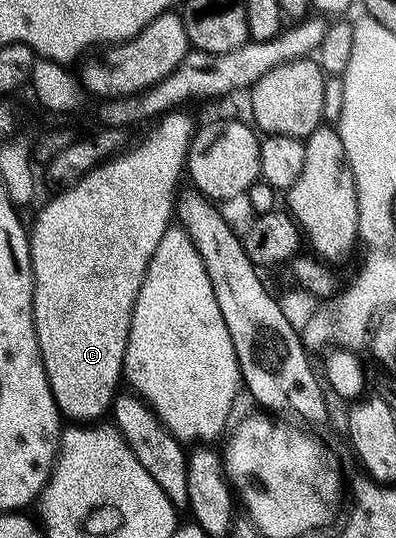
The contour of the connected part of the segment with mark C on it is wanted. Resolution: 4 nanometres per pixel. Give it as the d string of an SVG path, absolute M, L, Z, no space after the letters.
M172 112L164 114L150 127L151 131L140 140L139 143L128 145L126 149L103 162L93 172L89 172L76 186L69 186L58 191L59 194L52 202L47 202L39 210L35 223L30 223L29 237L31 240L31 271L35 277L35 299L33 300L33 312L35 313L35 331L37 332L37 344L41 352L41 360L45 368L45 376L49 380L50 390L53 392L54 402L59 408L59 413L64 419L75 424L91 424L103 413L110 411L112 402L116 397L118 384L123 378L123 361L125 360L125 348L131 331L133 320L133 308L137 296L141 292L141 284L147 275L149 260L153 260L153 252L157 252L157 244L161 244L161 236L165 236L168 226L172 225L175 212L175 199L180 189L179 177L182 179L187 164L187 149L191 143L191 135L195 133L196 123L191 123L187 112Z

